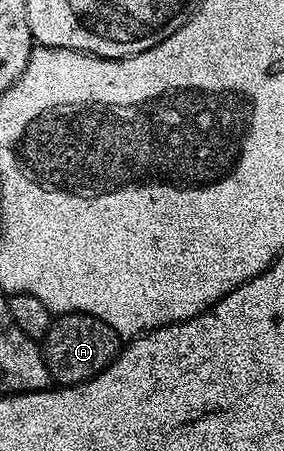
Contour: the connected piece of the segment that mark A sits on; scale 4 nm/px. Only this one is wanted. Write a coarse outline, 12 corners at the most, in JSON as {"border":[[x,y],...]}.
{"border":[[61,314],[42,339],[53,383],[76,386],[112,365],[119,334]]}

